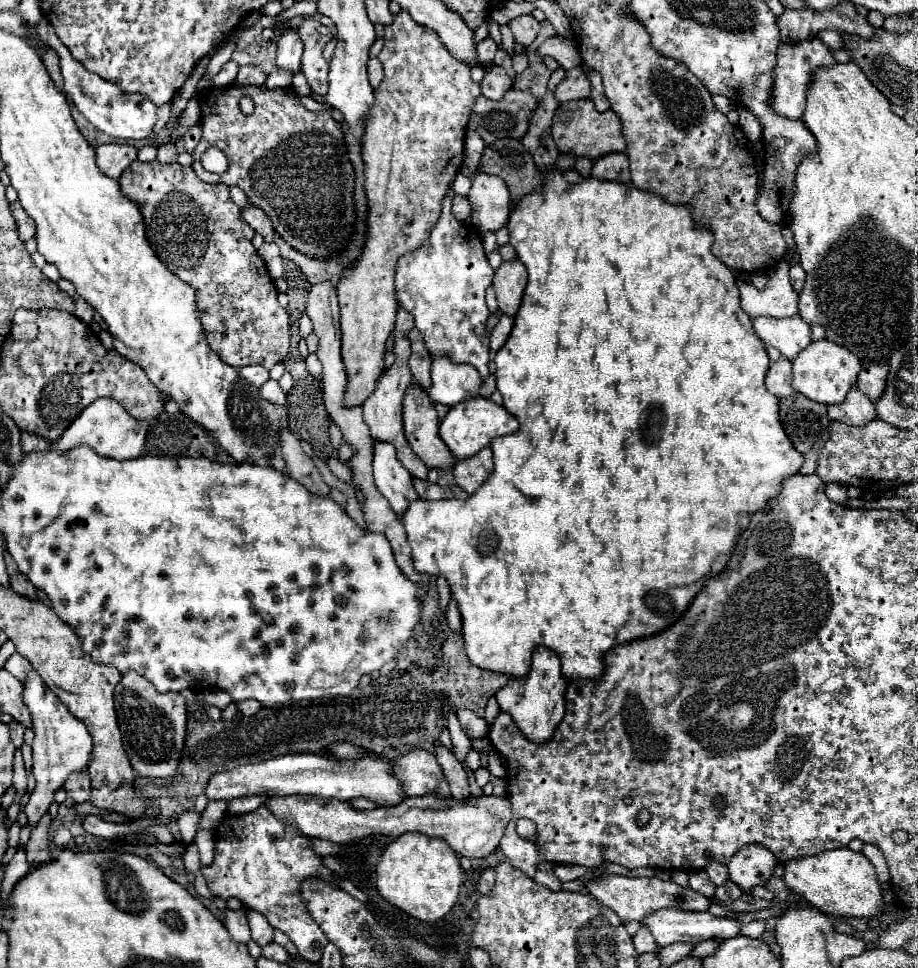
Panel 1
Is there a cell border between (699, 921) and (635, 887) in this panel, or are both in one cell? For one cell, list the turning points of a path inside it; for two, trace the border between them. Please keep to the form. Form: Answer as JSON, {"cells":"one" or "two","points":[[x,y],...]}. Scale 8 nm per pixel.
{"cells":"two","points":[[641,923],[648,916],[650,916],[651,913],[657,912],[658,910],[673,907],[679,908],[680,910],[694,912],[708,911]]}

